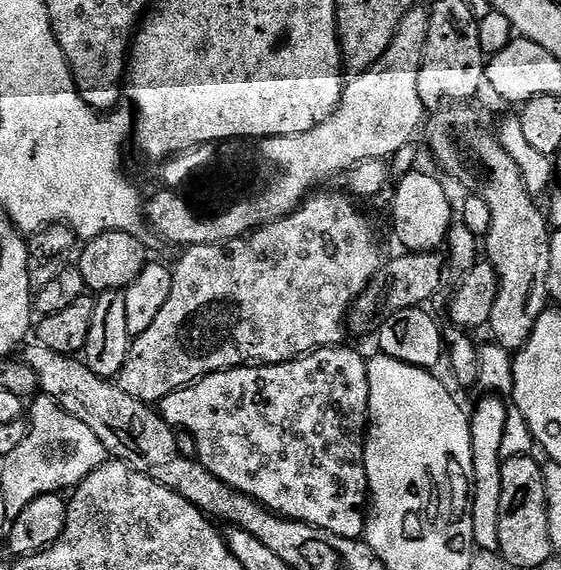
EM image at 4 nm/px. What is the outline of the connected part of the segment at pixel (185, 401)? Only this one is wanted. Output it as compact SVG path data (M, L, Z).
M333 347L333 348L331 348L331 349L316 349L316 350L314 350L314 351L313 351L313 352L312 352L312 353L308 353L308 354L307 354L307 355L306 355L306 356L304 356L304 357L299 357L299 358L298 358L298 359L294 359L294 360L293 360L293 361L287 361L287 362L286 362L286 363L278 363L278 364L277 364L277 365L258 365L258 366L255 366L255 367L241 367L241 368L238 368L238 369L223 369L223 371L221 371L221 373L211 373L211 375L209 375L209 377L204 377L204 378L202 378L202 380L201 380L201 381L195 381L195 383L193 383L193 384L192 384L192 385L188 385L188 386L186 386L186 388L185 388L185 389L179 389L179 390L178 390L178 391L174 391L174 392L173 392L173 393L171 393L171 394L170 394L170 395L166 395L166 396L165 396L165 397L163 397L163 399L161 399L161 401L159 401L159 402L158 402L158 412L159 412L159 414L160 414L160 416L161 416L161 417L163 417L163 418L164 418L164 422L166 422L166 424L167 424L167 425L171 425L171 426L172 426L172 428L173 428L173 430L176 430L176 431L181 431L181 430L180 430L180 429L185 429L185 431L186 431L186 432L188 432L188 433L189 433L189 435L190 435L190 436L192 436L192 441L193 441L193 443L194 443L194 444L196 444L196 450L194 450L194 453L195 453L195 456L196 456L196 457L197 457L197 458L198 458L198 459L199 459L199 461L200 461L200 462L201 462L201 463L203 463L203 465L204 465L204 466L205 466L205 467L206 467L206 471L210 471L210 475L218 475L218 479L222 479L222 483L226 483L226 484L227 484L227 485L228 485L228 486L229 486L229 487L230 487L230 488L231 488L231 489L237 489L237 490L238 490L238 491L239 491L239 493L245 493L245 494L246 494L246 495L247 495L247 496L248 496L248 497L252 497L252 498L253 498L253 500L255 500L255 501L257 501L257 502L258 502L258 504L259 504L259 505L264 505L264 506L266 506L266 507L267 507L267 508L268 508L268 510L270 510L270 511L271 511L271 513L277 513L277 515L278 515L278 516L280 516L280 517L289 517L289 518L290 518L290 519L294 519L294 520L295 520L295 521L301 521L301 522L302 522L302 523L306 523L306 524L307 524L307 525L317 525L317 526L318 526L318 527L319 527L319 529L325 529L325 530L326 530L326 531L330 531L330 532L331 532L331 533L333 533L333 534L334 534L334 535L342 535L342 536L343 536L343 537L345 537L345 538L346 538L346 539L360 539L360 538L363 538L363 535L364 535L364 522L365 522L365 520L366 520L366 513L365 513L365 509L366 509L366 506L367 506L367 504L368 504L368 480L367 480L367 479L366 479L366 467L365 467L365 466L364 466L364 439L365 439L365 436L366 436L366 430L367 430L367 427L368 427L368 400L369 400L369 399L370 399L370 383L369 383L369 382L368 382L368 361L367 361L367 360L366 360L366 357L363 357L363 355L362 355L362 354L360 354L360 353L355 353L355 351L354 351L354 350L352 350L352 349L348 349L348 348L349 348L349 347Z

